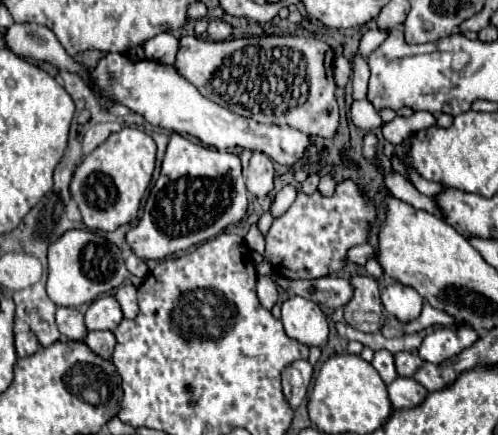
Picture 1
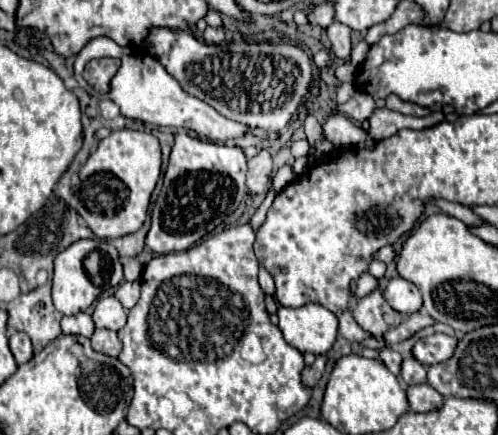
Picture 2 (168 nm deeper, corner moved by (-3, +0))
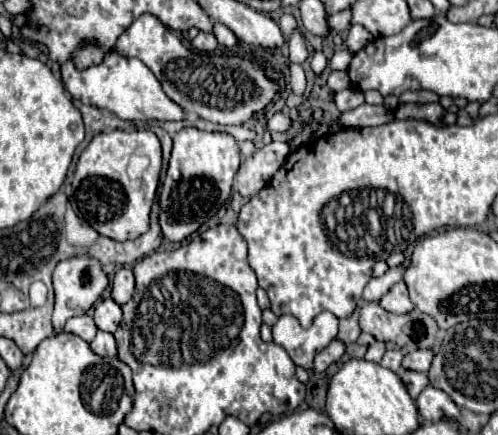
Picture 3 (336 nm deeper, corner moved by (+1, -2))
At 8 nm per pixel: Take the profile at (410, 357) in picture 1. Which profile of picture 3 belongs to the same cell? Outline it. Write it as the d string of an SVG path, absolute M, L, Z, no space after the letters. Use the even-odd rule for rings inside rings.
M404 369L404 371L400 371L400 379L406 385L406 389L408 389L408 393L410 393L412 399L416 399L420 395L420 391L428 385L428 375L420 373L420 371Z

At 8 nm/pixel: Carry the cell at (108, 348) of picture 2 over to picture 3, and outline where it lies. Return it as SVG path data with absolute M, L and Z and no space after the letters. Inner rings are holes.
M98 331L94 341L90 343L90 349L100 357L116 357L116 341L112 333Z

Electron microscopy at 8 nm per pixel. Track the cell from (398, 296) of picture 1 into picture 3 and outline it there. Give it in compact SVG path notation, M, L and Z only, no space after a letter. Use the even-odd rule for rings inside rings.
M404 281L396 283L382 299L380 299L380 305L390 311L390 313L410 313L414 309L410 297L408 297L408 289L404 285Z

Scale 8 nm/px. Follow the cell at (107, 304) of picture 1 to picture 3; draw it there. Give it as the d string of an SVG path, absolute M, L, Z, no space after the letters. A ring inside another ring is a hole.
M106 297L100 303L96 303L96 307L94 307L94 323L96 323L96 327L100 331L114 333L118 329L120 321L122 321L122 309L120 309L120 305L114 303L112 297Z

